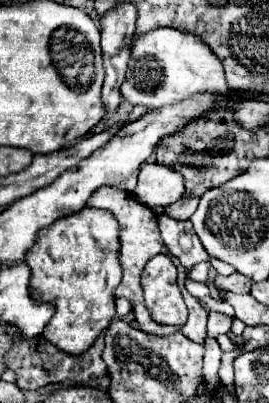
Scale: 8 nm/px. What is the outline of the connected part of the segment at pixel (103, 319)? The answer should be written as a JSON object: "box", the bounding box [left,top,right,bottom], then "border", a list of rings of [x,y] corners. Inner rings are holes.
{"box":[27,208,121,354],"border":[[[83,208],[77,214],[71,214],[67,218],[61,218],[53,222],[47,228],[41,228],[37,232],[35,244],[27,252],[27,264],[31,268],[31,280],[29,280],[29,292],[31,298],[37,302],[47,302],[55,306],[55,314],[45,326],[41,338],[55,344],[59,350],[69,354],[83,354],[91,348],[91,344],[97,340],[97,336],[109,326],[109,322],[115,318],[115,296],[113,290],[121,282],[121,266],[117,260],[119,252],[119,228],[117,220],[109,216],[109,212],[101,212],[95,208]]]}

